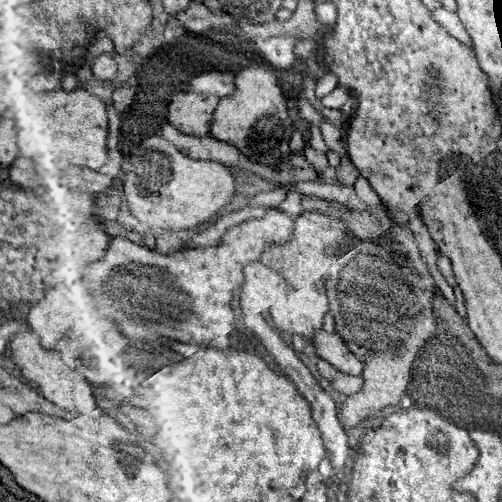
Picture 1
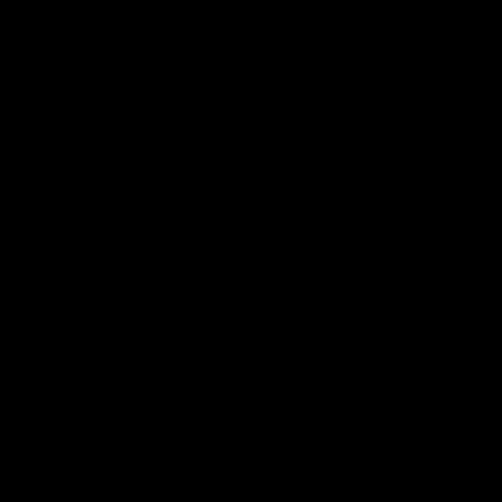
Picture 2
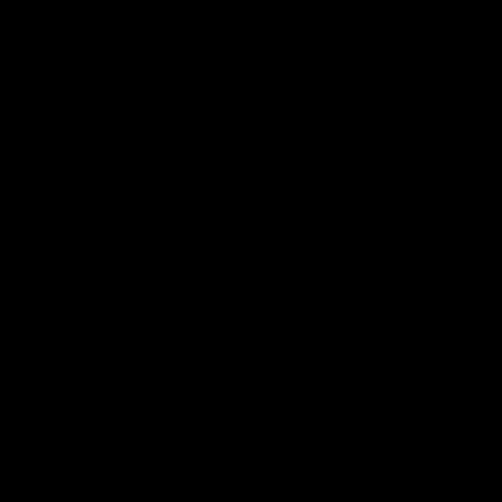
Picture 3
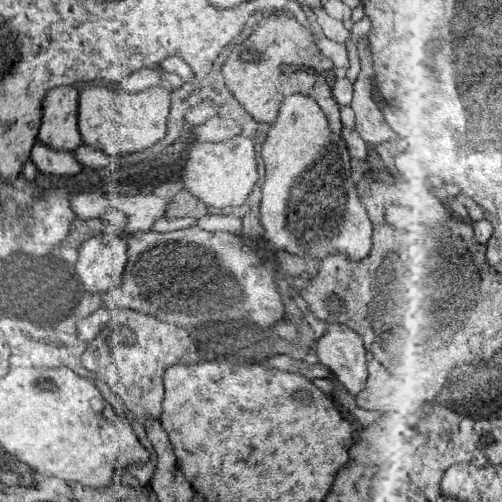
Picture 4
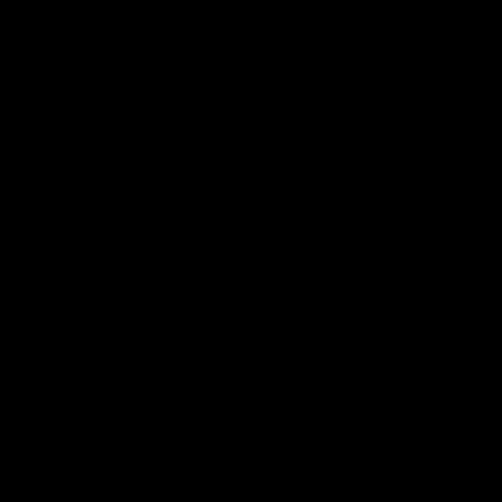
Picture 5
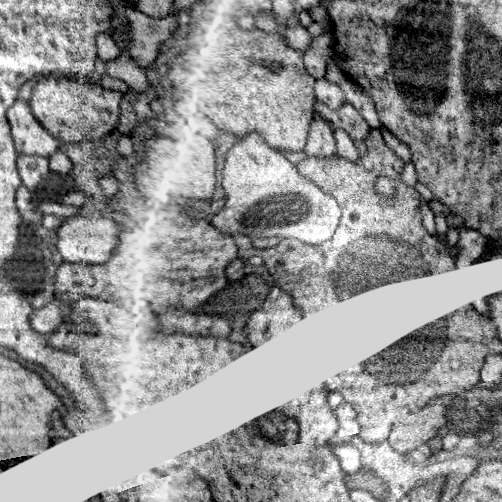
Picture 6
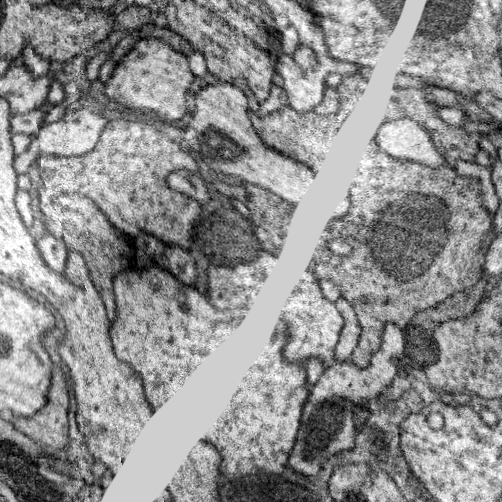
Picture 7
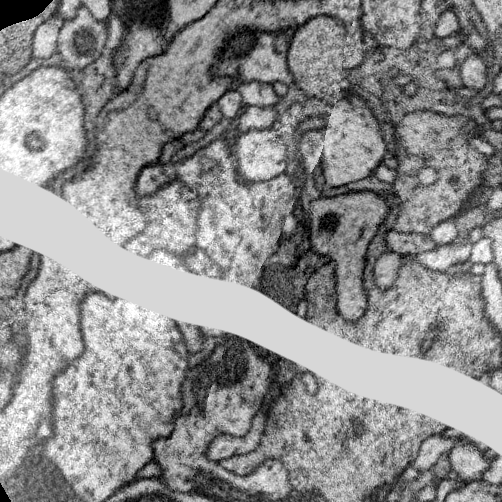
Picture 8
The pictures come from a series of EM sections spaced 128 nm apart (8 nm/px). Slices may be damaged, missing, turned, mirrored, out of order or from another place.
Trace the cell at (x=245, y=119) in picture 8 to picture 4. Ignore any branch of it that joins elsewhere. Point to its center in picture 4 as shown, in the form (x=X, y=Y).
(x=93, y=159)

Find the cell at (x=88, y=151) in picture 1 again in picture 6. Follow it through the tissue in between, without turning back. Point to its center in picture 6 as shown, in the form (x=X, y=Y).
(x=68, y=110)

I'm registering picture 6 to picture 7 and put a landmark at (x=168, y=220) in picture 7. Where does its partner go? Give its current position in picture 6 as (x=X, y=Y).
(x=197, y=291)

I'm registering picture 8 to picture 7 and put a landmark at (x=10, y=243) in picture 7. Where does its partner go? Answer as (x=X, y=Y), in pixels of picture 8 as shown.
(x=134, y=139)

